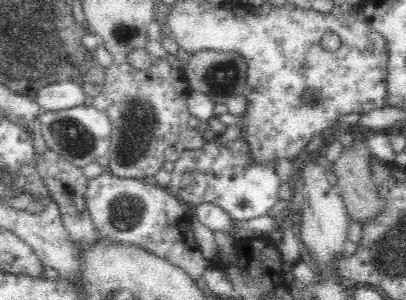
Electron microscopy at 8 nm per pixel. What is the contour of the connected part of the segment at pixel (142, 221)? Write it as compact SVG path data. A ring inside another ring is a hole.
M109 170L89 180L85 192L87 211L105 244L136 245L181 268L197 284L210 260L204 258L191 228L192 206L153 180L118 178Z

